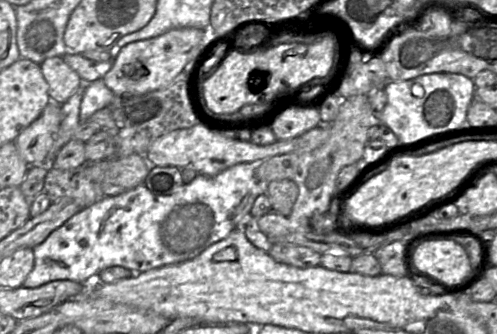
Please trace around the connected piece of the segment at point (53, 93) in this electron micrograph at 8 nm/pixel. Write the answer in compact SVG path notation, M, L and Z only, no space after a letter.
M62 56L48 58L40 66L48 83L50 101L62 105L83 85L81 77Z

